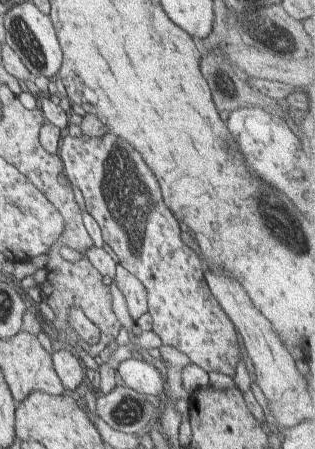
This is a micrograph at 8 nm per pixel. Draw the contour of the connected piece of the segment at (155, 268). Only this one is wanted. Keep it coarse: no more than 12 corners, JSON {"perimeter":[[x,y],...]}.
{"perimeter":[[125,139],[58,155],[152,331],[233,377],[237,329],[153,171]]}

